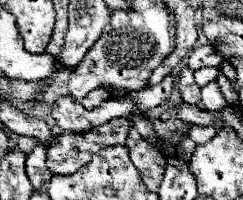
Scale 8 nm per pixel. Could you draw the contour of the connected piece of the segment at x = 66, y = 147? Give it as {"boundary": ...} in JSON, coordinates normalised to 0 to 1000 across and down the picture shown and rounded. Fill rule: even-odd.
{"boundary":[[[477,590],[412,640],[379,640],[337,670],[263,660],[239,680],[230,720],[198,730],[198,800],[189,830],[214,870],[296,870],[329,830],[346,830],[395,760],[444,730],[519,720],[519,680],[543,620],[527,590]],[[321,690],[321,700],[313,700]]]}

